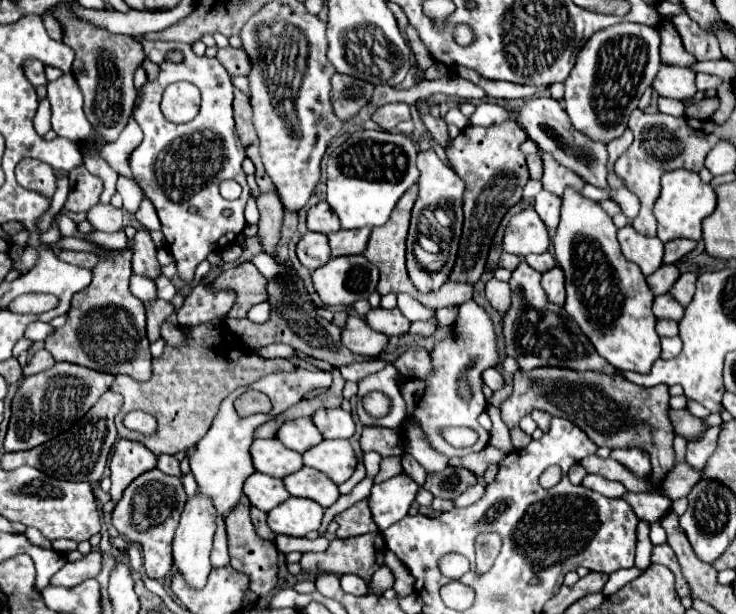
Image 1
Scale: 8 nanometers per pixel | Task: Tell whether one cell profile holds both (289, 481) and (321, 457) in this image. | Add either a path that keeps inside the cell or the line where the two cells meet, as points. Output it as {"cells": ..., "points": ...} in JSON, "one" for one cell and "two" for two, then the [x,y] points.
{"cells":"two","points":[[305,465],[320,470],[332,482],[339,485]]}

